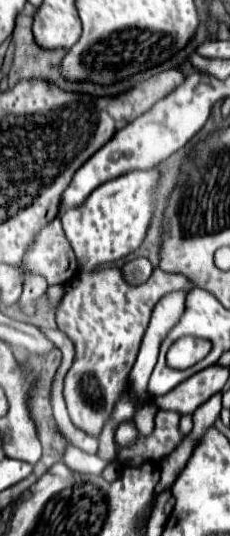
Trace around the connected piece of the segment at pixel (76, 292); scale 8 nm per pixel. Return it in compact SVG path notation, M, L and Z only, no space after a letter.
M119 268L79 272L69 284L67 294L57 310L57 326L75 346L75 360L63 382L71 422L85 434L99 438L113 406L121 398L129 372L135 364L141 338L149 324L155 304L169 292L191 292L195 284L183 274L167 274L159 268L141 286L129 286Z

